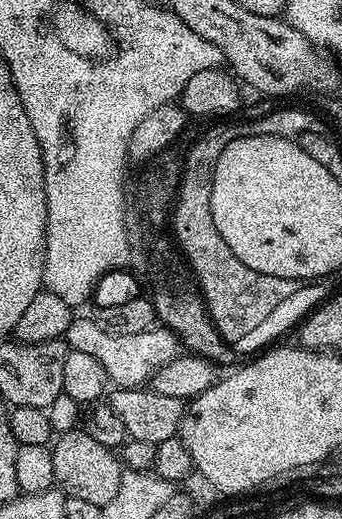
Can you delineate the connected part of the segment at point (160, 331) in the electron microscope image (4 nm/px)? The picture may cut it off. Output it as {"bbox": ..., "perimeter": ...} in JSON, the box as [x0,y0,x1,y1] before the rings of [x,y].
{"bbox":[70,317,182,387],"perimeter":[[[73,317],[70,324],[72,338],[76,338],[76,350],[95,356],[106,368],[106,376],[113,387],[125,386],[143,387],[152,377],[152,373],[159,366],[170,364],[181,353],[182,343],[175,331],[168,329],[163,324],[153,325],[146,332],[110,332],[96,323],[95,317]]]}

